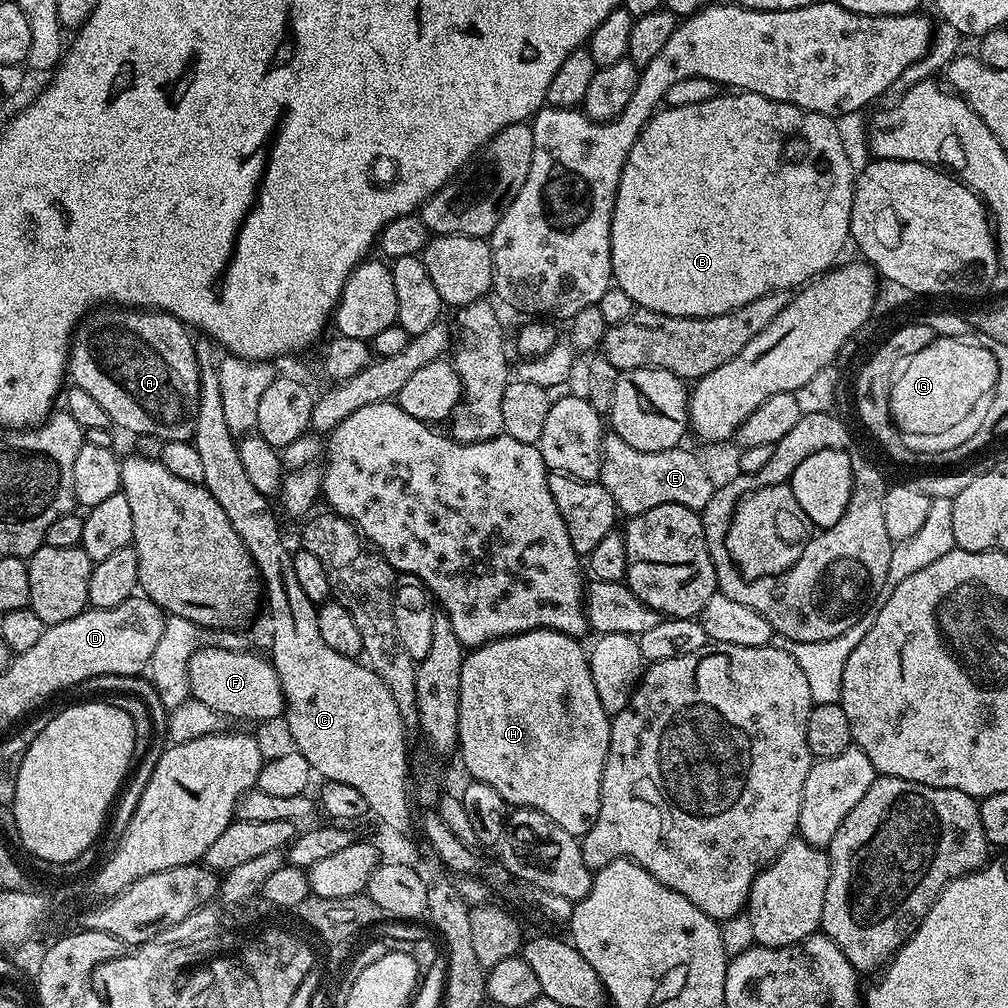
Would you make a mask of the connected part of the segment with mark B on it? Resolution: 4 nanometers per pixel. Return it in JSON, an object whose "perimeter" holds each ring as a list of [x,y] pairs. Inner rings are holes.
{"perimeter":[[[732,90],[727,94],[729,96],[718,94],[706,102],[694,102],[694,106],[661,107],[646,122],[646,126],[640,132],[639,138],[637,138],[634,146],[628,151],[626,166],[622,170],[622,178],[618,182],[616,201],[614,202],[614,210],[612,211],[612,274],[614,284],[630,296],[636,308],[645,308],[651,312],[666,314],[667,316],[697,316],[698,318],[733,312],[734,310],[738,310],[738,306],[746,306],[746,302],[754,302],[754,298],[762,298],[762,294],[796,290],[807,284],[809,280],[815,280],[816,277],[824,275],[829,268],[837,263],[838,257],[836,255],[843,250],[844,243],[846,245],[849,243],[852,230],[852,195],[856,189],[856,176],[854,175],[854,168],[852,172],[852,160],[848,157],[848,148],[844,145],[844,140],[840,137],[839,130],[836,129],[837,121],[833,117],[823,116],[822,114],[811,112],[805,108],[799,108],[793,104],[771,100],[762,94],[739,90]]]}

